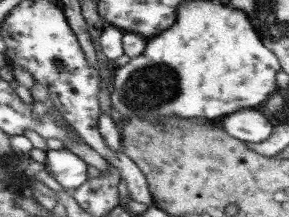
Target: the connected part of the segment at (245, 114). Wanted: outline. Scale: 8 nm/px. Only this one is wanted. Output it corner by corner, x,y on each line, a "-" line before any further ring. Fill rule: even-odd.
238,109
220,118
218,124
233,139
243,143
259,143
271,134
272,124
256,109

